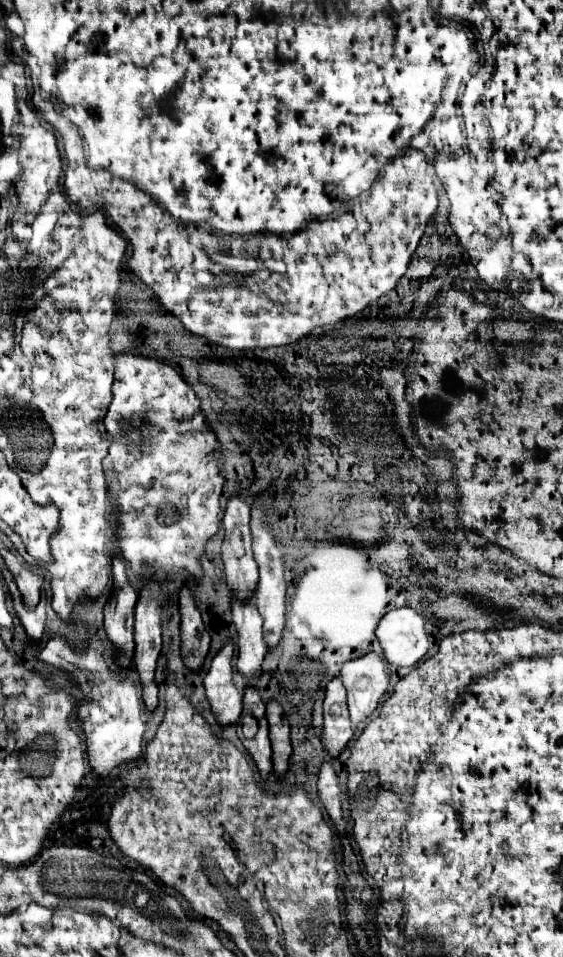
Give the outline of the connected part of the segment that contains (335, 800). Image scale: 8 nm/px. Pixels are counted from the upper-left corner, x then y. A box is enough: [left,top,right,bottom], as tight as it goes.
[317,762,345,830]

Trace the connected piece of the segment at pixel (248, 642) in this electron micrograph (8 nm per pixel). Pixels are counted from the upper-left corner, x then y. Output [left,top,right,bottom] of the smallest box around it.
[233,600,267,678]

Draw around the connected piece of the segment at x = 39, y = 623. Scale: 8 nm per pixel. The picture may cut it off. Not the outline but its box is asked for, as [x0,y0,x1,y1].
[19,598,45,644]

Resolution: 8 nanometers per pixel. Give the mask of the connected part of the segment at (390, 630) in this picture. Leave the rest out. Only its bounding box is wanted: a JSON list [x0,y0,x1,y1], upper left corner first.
[375,608,433,668]

